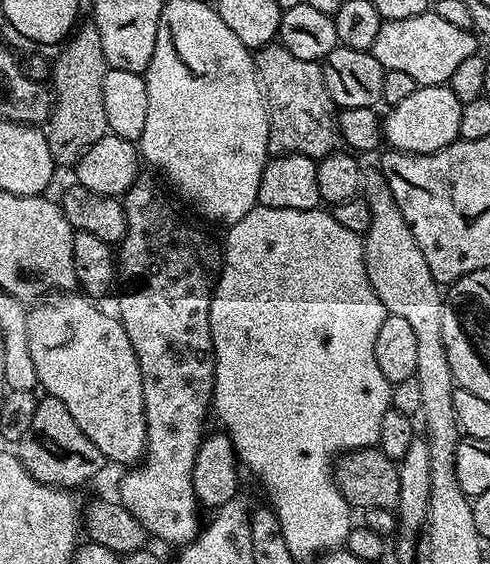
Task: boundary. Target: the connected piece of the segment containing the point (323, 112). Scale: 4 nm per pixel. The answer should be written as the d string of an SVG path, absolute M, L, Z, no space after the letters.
M279 43L255 50L254 60L268 107L269 154L296 154L319 159L337 152L342 145L338 109L326 91L321 62L294 59L294 55Z

